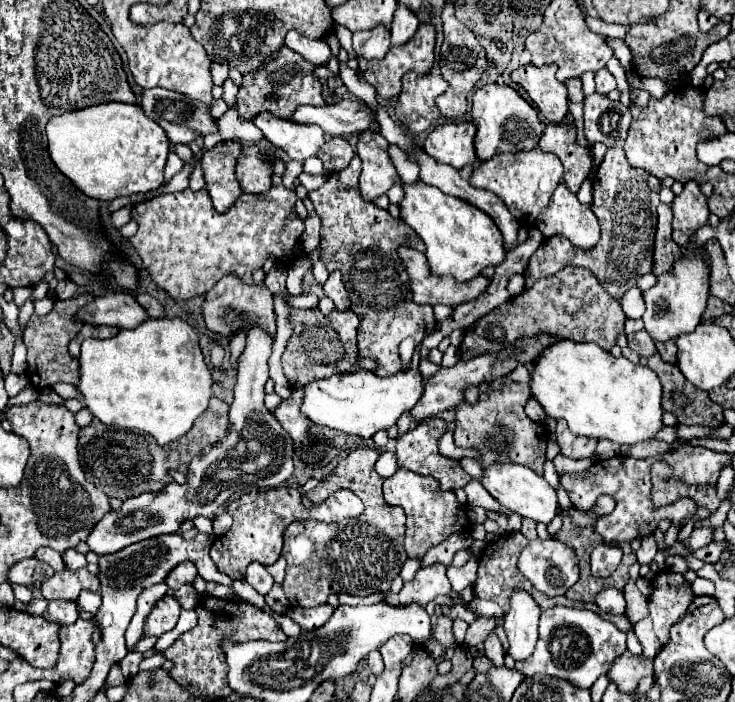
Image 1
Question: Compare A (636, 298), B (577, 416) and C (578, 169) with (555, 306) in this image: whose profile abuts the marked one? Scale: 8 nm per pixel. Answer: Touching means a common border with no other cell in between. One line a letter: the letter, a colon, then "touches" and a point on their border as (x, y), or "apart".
A: touches (622, 310)
B: touches (586, 340)
C: apart

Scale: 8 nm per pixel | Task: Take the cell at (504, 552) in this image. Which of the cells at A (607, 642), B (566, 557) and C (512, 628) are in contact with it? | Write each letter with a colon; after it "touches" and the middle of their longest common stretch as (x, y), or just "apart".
A: touches (553, 606)
B: touches (529, 578)
C: touches (525, 591)

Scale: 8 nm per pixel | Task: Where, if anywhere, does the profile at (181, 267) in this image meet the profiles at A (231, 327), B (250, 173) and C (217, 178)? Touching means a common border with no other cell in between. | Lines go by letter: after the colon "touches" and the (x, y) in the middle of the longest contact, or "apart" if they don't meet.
A: touches (219, 279)
B: touches (257, 194)
C: touches (212, 203)

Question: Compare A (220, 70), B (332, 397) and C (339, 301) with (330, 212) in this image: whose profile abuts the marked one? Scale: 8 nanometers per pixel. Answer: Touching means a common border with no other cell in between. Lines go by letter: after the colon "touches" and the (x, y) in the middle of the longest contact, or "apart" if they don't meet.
A: apart
B: touches (388, 375)
C: touches (343, 285)

